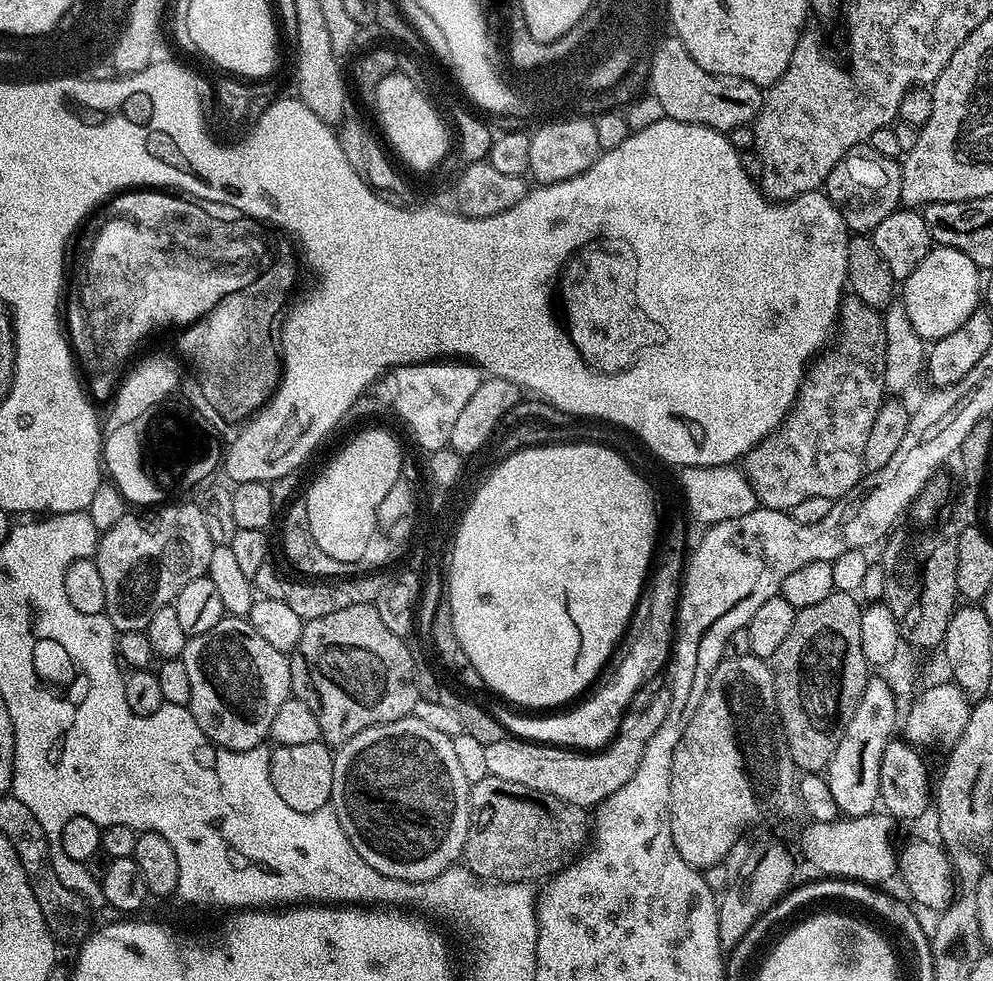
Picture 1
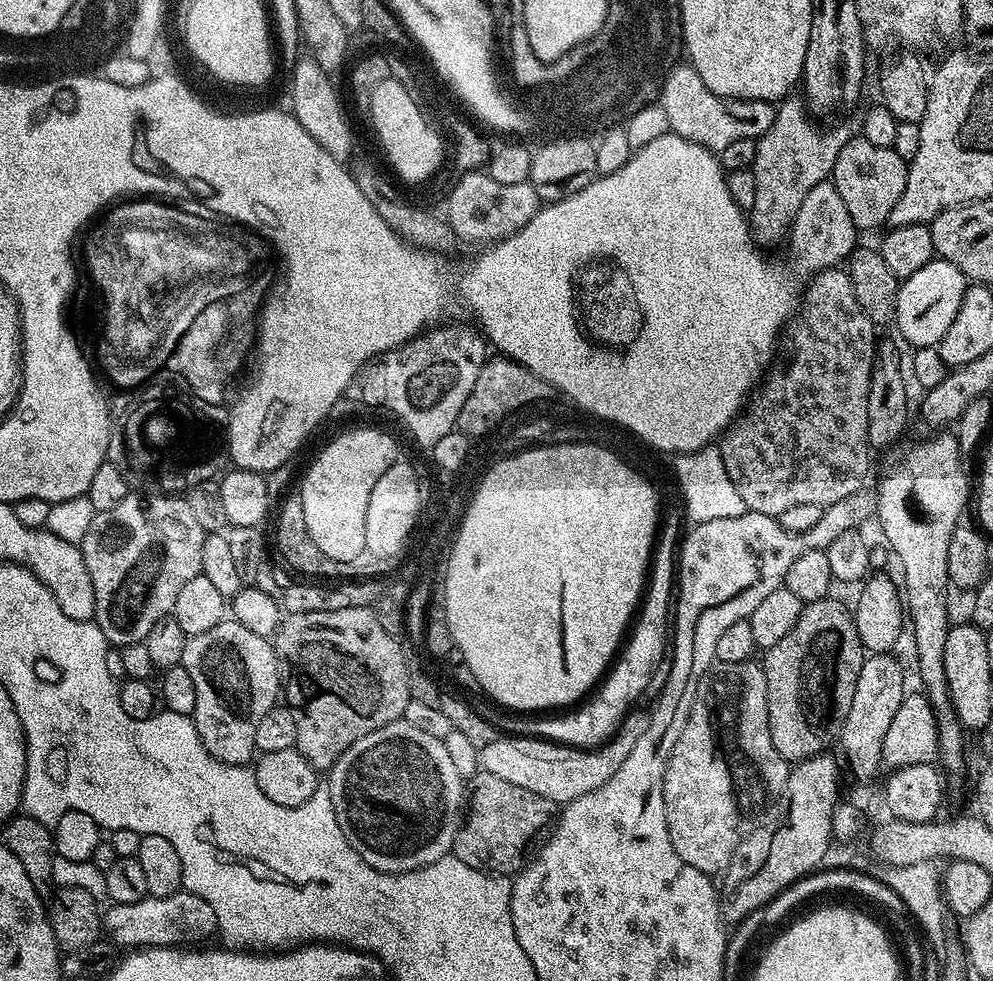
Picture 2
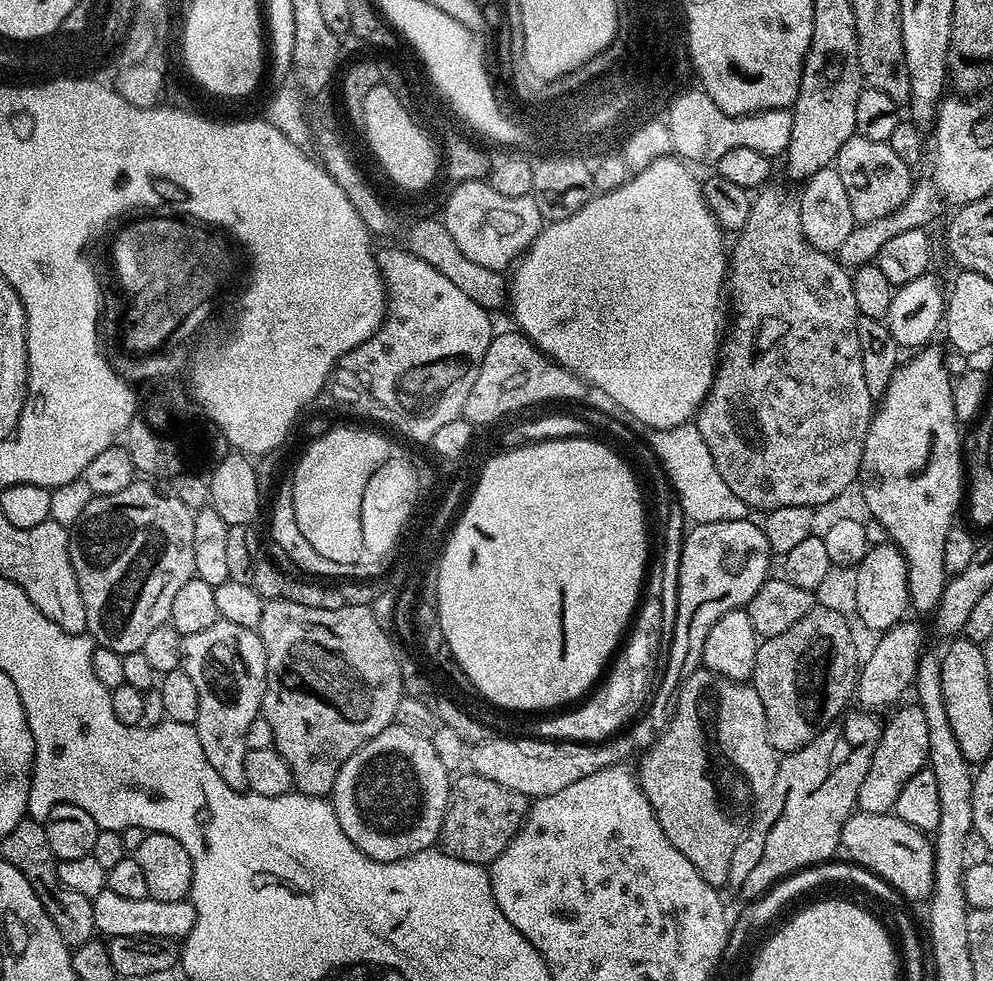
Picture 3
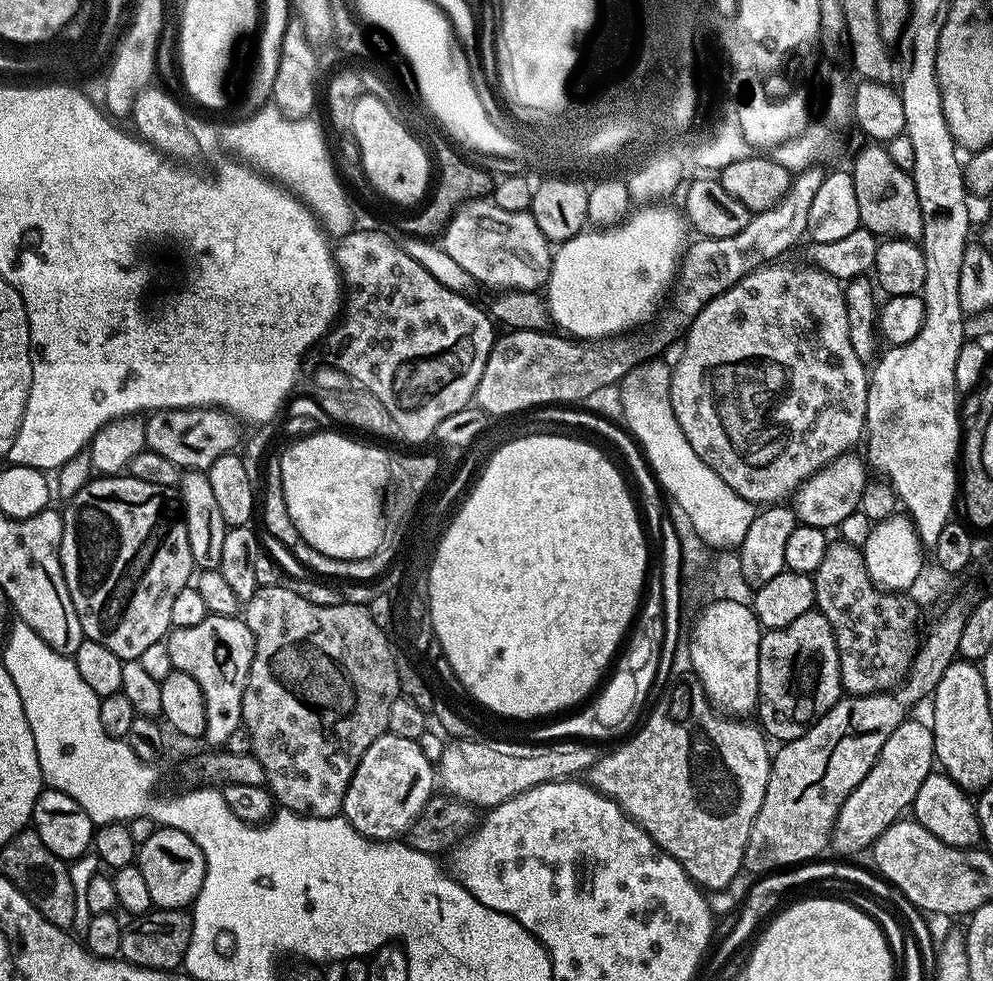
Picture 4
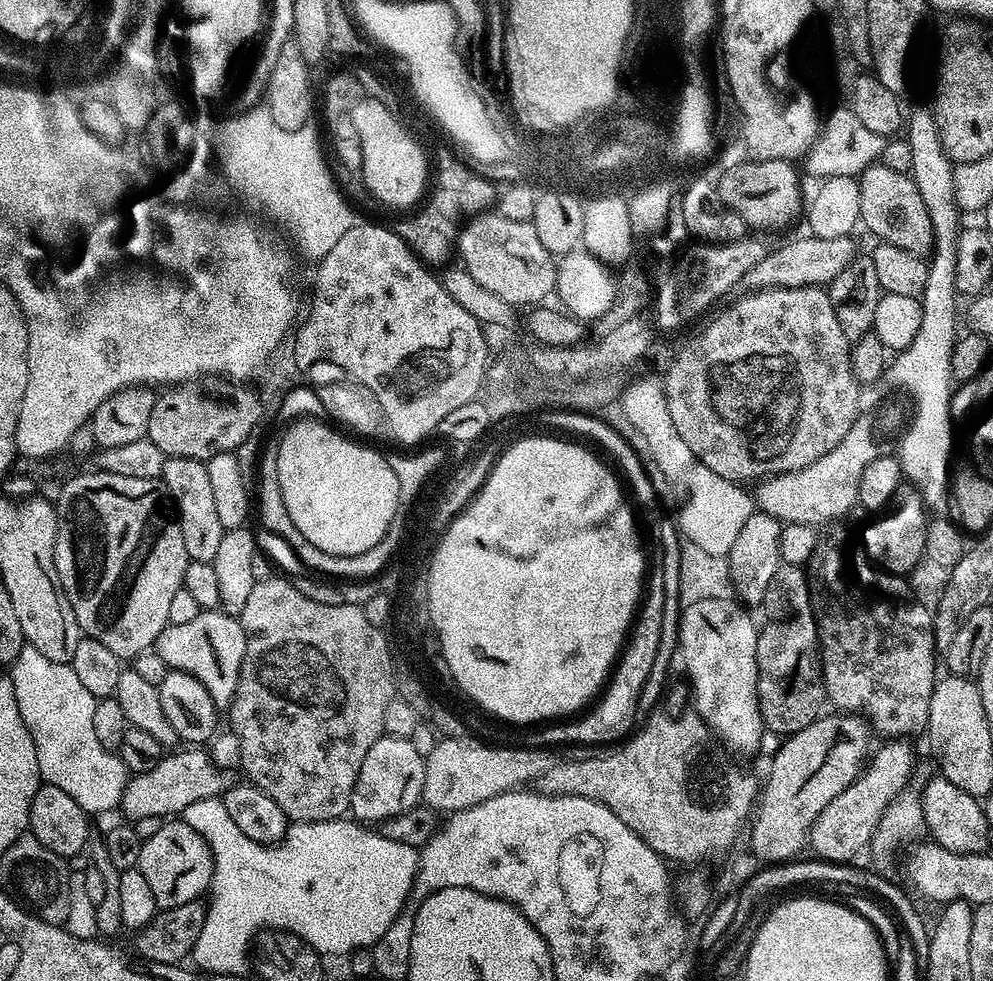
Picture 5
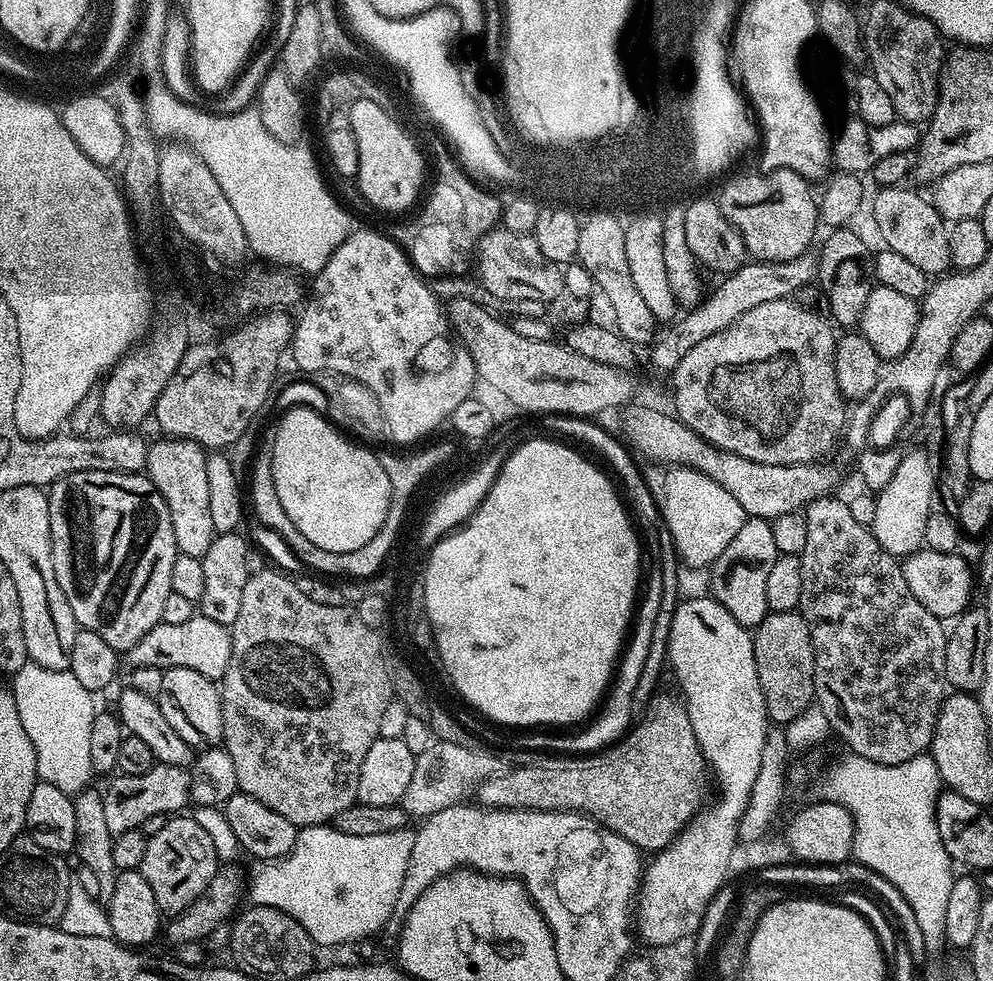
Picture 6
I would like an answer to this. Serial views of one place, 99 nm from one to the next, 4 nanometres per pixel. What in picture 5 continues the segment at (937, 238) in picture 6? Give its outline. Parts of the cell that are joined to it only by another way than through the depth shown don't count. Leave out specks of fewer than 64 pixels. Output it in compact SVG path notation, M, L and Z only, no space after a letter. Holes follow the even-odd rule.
M874 163L860 177L860 218L877 241L910 250L910 254L931 257L934 246L934 230L930 226L930 214L915 180L907 172L890 170L890 166Z

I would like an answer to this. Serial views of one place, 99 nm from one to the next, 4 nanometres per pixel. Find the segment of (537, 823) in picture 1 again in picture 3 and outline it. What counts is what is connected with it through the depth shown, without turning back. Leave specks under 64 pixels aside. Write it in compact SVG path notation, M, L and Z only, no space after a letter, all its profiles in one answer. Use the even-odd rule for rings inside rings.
M471 770L465 771L457 775L451 785L444 820L438 833L439 847L459 860L481 866L491 865L512 840L529 807L529 797L506 790L504 786L498 786L496 782L490 782Z

